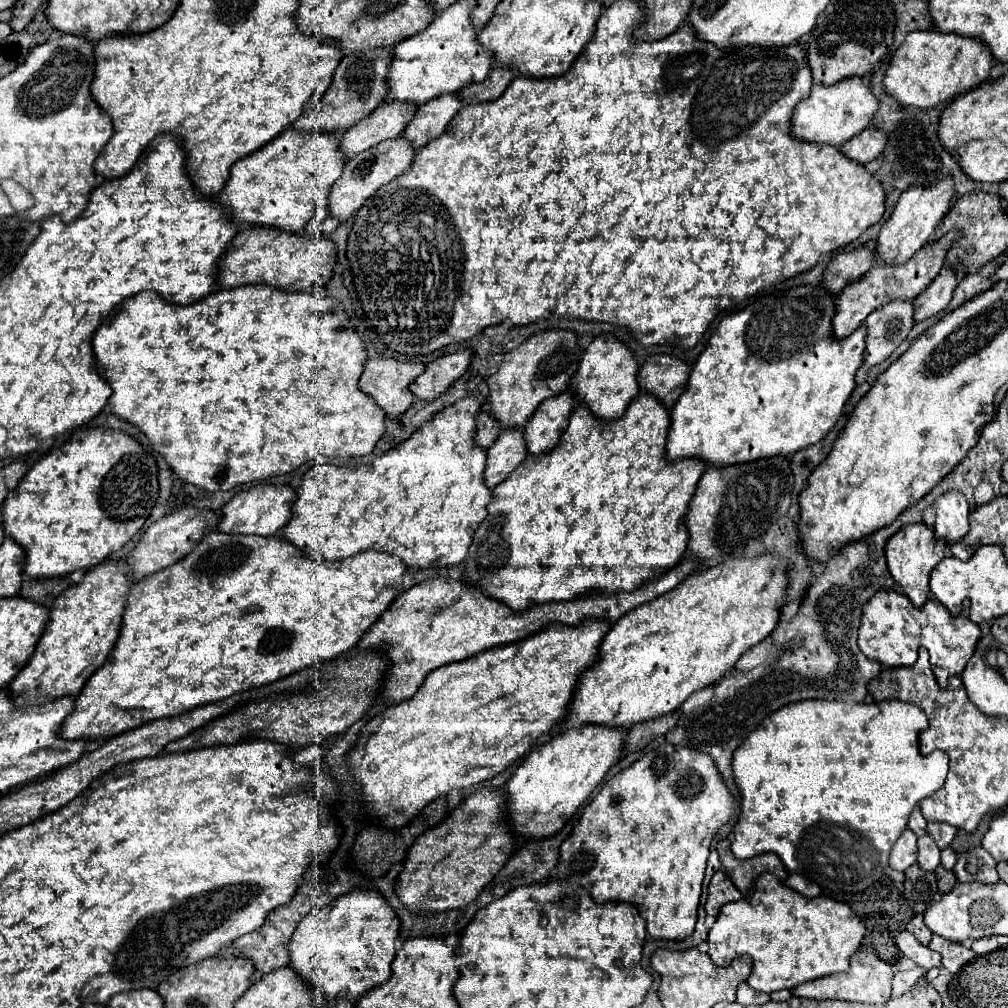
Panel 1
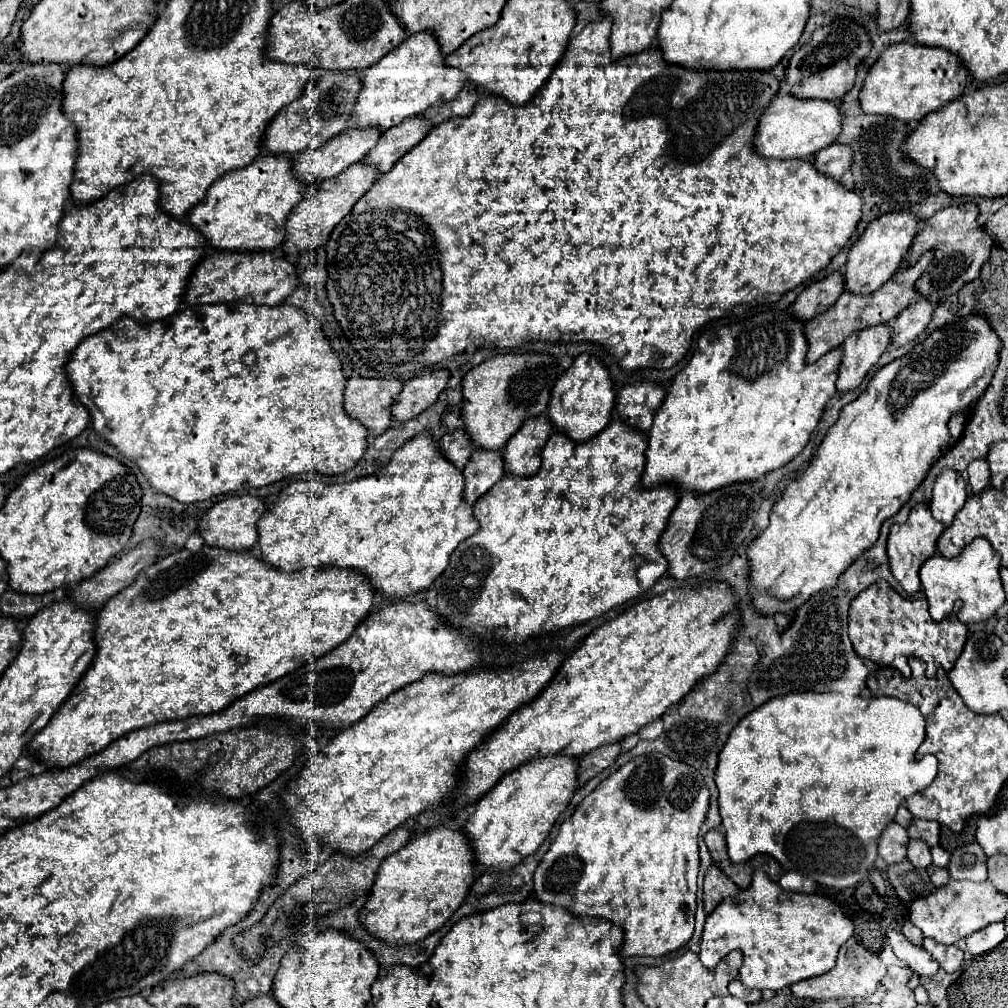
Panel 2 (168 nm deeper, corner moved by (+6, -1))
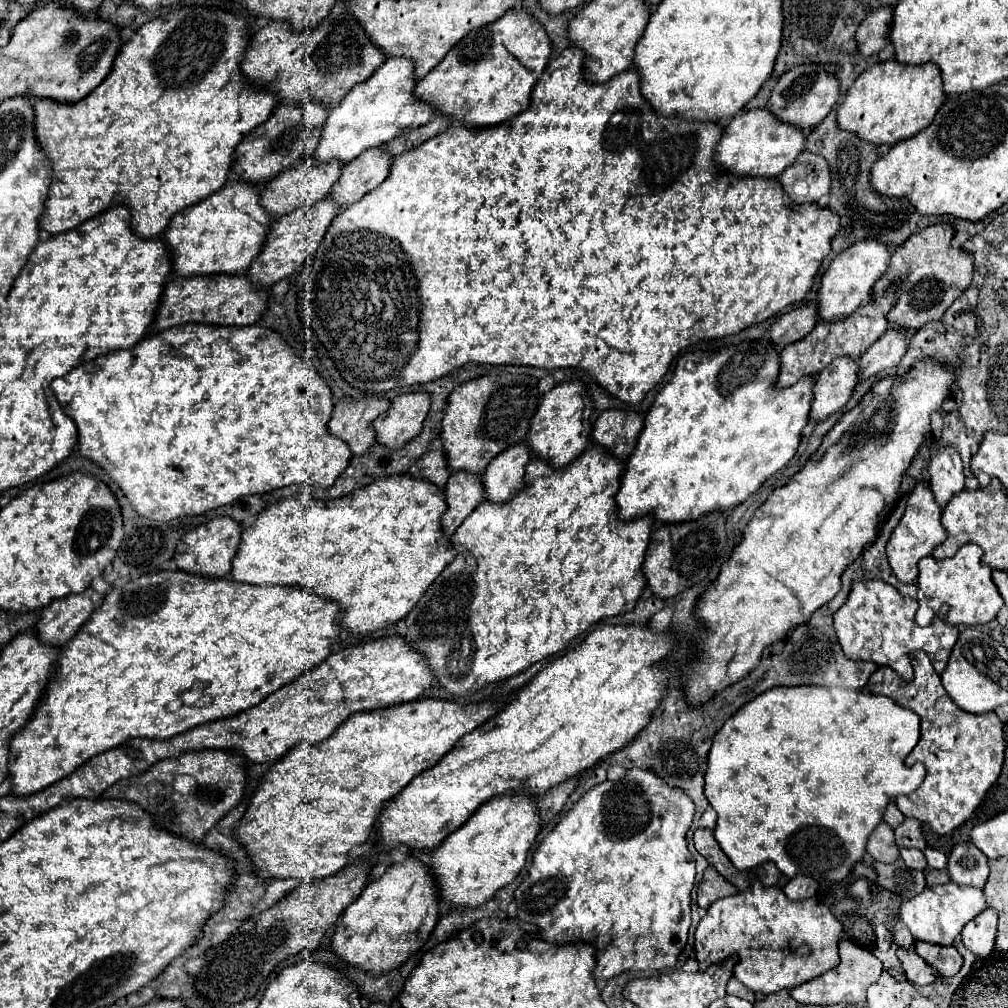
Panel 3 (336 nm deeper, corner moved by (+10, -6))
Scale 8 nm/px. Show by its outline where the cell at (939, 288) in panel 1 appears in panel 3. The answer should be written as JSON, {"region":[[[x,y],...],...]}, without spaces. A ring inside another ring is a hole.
{"region":[[[891,328],[887,330],[871,348],[859,358],[859,380],[865,380],[885,368],[897,366],[907,350],[907,330]]]}

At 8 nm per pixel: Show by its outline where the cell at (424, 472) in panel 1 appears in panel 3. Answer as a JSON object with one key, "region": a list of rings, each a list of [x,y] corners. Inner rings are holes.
{"region":[[[395,474],[395,476],[383,476],[379,480],[375,480],[373,484],[355,490],[349,496],[341,496],[335,500],[317,500],[317,498],[309,498],[309,496],[291,496],[291,498],[283,498],[271,506],[267,506],[257,522],[249,528],[243,530],[241,536],[241,550],[237,552],[237,558],[233,560],[233,568],[231,568],[231,578],[239,580],[239,582],[247,582],[247,584],[257,584],[257,586],[265,586],[265,584],[283,584],[283,586],[301,586],[317,596],[325,596],[331,598],[335,602],[341,604],[343,608],[343,628],[349,630],[355,636],[365,636],[371,634],[375,630],[381,630],[397,620],[401,620],[403,616],[407,616],[413,606],[421,600],[421,596],[425,594],[425,590],[433,584],[433,580],[441,574],[441,570],[455,558],[455,554],[463,554],[465,548],[463,546],[455,546],[441,530],[441,518],[447,512],[447,502],[445,502],[445,492],[443,488],[439,488],[437,484],[425,480],[425,478],[409,478],[409,474]]]}

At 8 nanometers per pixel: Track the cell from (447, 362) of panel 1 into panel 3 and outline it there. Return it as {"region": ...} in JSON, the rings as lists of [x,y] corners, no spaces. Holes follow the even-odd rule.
{"region":[[[409,392],[395,396],[389,410],[373,422],[377,442],[393,450],[401,448],[421,432],[423,420],[429,414],[429,406],[429,392]]]}

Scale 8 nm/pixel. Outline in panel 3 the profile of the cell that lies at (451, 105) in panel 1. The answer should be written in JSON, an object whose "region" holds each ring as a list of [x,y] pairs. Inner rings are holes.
{"region":[[[383,146],[365,150],[365,154],[359,154],[353,162],[343,166],[339,182],[333,186],[329,194],[337,202],[343,202],[343,208],[351,206],[363,194],[371,192],[387,178],[391,162],[393,158],[389,156],[389,152],[383,150]]]}

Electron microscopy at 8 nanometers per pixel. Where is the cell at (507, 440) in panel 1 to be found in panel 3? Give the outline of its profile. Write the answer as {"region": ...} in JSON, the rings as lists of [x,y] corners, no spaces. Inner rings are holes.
{"region":[[[455,470],[445,484],[445,500],[449,510],[443,516],[445,536],[451,536],[461,522],[481,504],[485,496],[485,486],[479,474]]]}

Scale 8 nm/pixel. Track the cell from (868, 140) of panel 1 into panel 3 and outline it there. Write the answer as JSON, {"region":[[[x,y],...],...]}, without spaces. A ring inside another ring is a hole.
{"region":[[[803,152],[797,162],[779,176],[779,182],[795,204],[817,202],[831,188],[829,164],[813,152]]]}

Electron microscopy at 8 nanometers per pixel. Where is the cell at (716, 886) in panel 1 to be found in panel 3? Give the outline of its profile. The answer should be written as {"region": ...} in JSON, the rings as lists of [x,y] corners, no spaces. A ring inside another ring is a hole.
{"region":[[[709,866],[703,874],[703,880],[697,888],[697,904],[699,908],[709,908],[715,900],[725,898],[725,896],[733,896],[737,894],[737,888],[733,884],[729,884],[717,870],[713,870],[713,866]]]}

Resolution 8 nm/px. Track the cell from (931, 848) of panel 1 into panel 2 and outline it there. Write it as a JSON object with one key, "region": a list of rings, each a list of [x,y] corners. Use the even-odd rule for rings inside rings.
{"region":[[[911,839],[907,845],[907,859],[915,867],[929,867],[931,865],[931,849],[917,839]]]}

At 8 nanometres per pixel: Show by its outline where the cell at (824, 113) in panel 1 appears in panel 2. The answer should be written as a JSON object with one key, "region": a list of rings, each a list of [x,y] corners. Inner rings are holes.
{"region":[[[783,85],[773,97],[773,101],[765,107],[757,121],[757,133],[753,139],[755,151],[767,159],[809,159],[819,149],[831,145],[841,133],[841,109],[839,103],[833,101],[815,101],[815,99],[797,99]]]}

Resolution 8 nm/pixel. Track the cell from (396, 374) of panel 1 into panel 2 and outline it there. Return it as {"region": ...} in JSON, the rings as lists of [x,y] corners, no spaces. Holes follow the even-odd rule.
{"region":[[[351,377],[345,387],[345,413],[377,437],[391,427],[391,403],[401,387],[397,379]]]}

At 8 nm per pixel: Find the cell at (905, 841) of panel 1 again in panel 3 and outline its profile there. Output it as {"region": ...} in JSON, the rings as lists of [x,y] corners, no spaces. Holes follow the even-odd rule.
{"region":[[[881,822],[873,834],[869,836],[867,842],[867,852],[877,860],[877,862],[895,862],[899,858],[899,848],[895,844],[893,830]]]}

